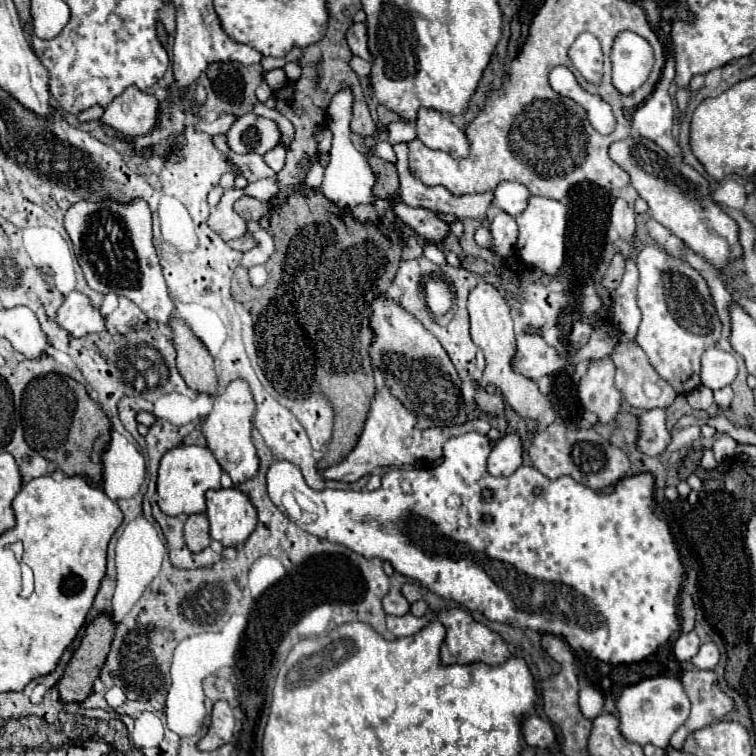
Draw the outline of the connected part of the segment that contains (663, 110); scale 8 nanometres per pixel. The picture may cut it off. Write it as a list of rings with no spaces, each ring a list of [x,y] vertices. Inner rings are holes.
[[[674,56],[666,58],[666,66],[662,70],[662,78],[650,98],[642,106],[638,106],[632,114],[632,128],[638,130],[644,138],[656,142],[670,156],[682,158],[682,150],[672,136],[672,100],[668,96],[668,86],[674,80]]]

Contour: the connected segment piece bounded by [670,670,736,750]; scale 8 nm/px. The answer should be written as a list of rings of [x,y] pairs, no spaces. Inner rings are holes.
[[[690,670],[682,674],[684,690],[692,702],[688,720],[674,732],[670,746],[680,750],[688,734],[712,724],[714,720],[736,710],[734,700],[722,690],[718,674],[714,670]]]

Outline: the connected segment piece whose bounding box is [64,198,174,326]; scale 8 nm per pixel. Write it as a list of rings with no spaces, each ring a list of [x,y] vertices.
[[[140,198],[138,202],[130,202],[130,206],[114,204],[110,200],[78,202],[68,210],[64,226],[74,242],[78,264],[82,266],[90,288],[102,294],[114,292],[118,296],[126,296],[136,302],[150,320],[170,326],[174,318],[174,304],[152,244],[150,210],[146,202]]]

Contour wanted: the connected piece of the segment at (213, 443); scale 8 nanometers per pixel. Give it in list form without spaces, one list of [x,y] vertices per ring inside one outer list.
[[[236,380],[226,388],[224,394],[214,396],[214,408],[202,424],[202,432],[206,436],[210,452],[214,454],[214,458],[218,460],[222,470],[236,484],[242,484],[242,482],[254,478],[260,468],[260,460],[258,460],[256,448],[252,444],[252,436],[250,436],[252,416],[254,416],[254,400],[252,400],[250,388],[246,386],[246,382]]]

